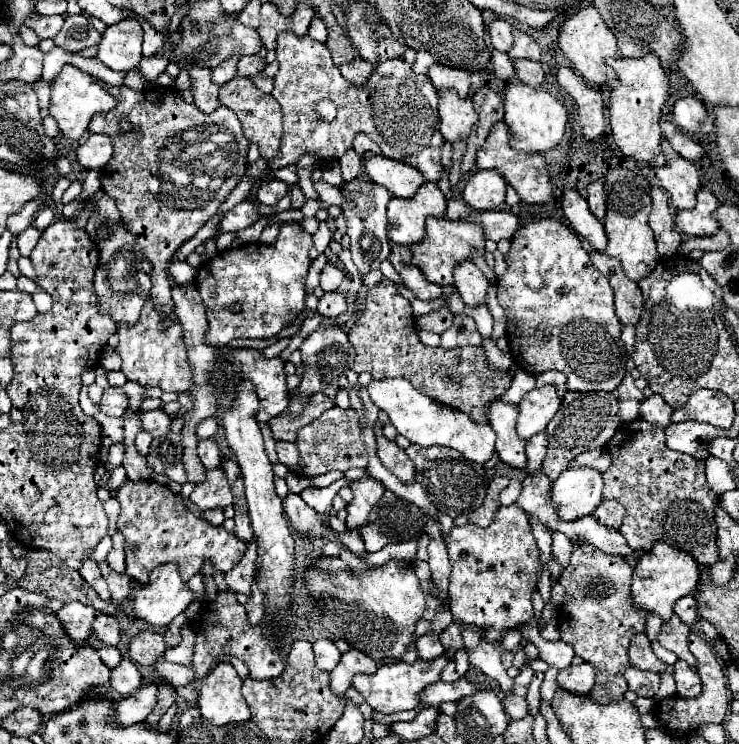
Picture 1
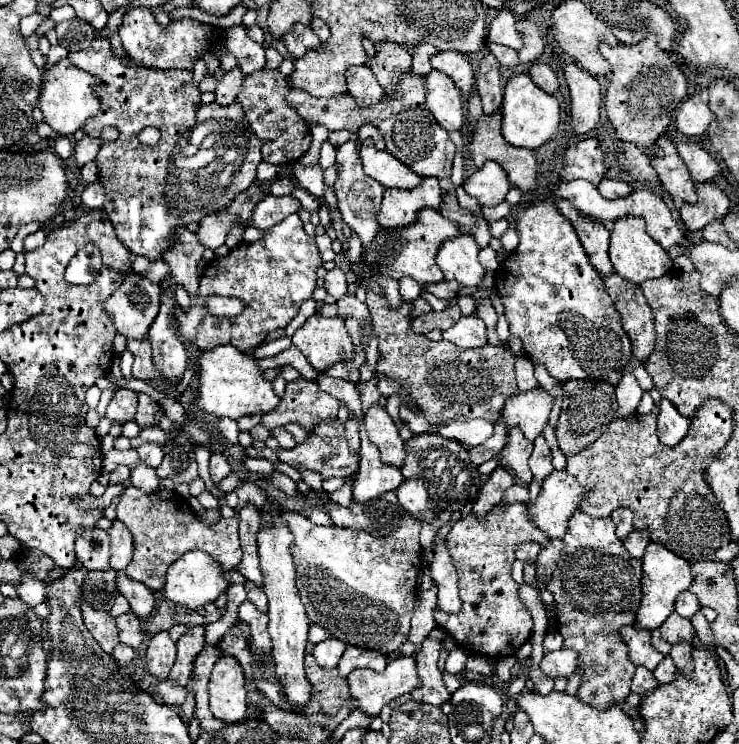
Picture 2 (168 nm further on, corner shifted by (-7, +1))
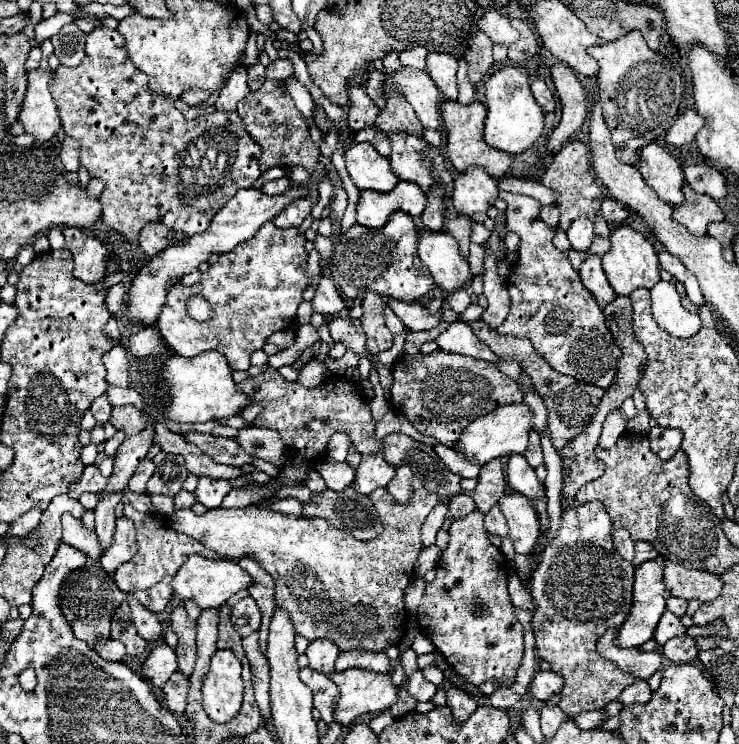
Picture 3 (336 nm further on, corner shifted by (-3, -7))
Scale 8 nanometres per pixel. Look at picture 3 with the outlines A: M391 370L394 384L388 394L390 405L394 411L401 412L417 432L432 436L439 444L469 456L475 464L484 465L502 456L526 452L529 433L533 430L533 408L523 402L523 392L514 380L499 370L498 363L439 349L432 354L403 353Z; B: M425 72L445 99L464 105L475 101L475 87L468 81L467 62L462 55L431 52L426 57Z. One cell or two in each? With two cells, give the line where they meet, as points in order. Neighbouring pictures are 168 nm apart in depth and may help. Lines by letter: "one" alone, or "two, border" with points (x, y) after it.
A: two, border (522, 402), (504, 404), (476, 417), (460, 433), (453, 447)
B: two, border (458, 56), (456, 70), (457, 100)

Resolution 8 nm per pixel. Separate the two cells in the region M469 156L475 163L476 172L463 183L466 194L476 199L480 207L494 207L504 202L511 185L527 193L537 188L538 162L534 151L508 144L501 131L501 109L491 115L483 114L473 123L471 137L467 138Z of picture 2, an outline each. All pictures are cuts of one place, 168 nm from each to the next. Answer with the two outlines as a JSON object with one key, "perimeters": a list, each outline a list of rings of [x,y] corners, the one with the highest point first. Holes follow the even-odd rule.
{"perimeters":[[[[501,109],[491,115],[483,114],[480,119],[473,123],[471,137],[467,138],[466,146],[468,147],[469,156],[476,168],[481,168],[486,161],[496,162],[506,172],[508,181],[512,186],[527,193],[537,188],[537,169],[538,162],[534,151],[529,148],[519,148],[508,144],[501,131]]],[[[486,161],[463,183],[466,194],[476,199],[480,207],[494,207],[504,202],[510,190],[506,172],[496,162]]]]}

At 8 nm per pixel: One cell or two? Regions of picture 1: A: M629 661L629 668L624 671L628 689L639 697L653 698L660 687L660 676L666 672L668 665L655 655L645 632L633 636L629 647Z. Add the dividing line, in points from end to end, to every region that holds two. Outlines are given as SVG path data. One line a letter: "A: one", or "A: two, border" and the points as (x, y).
A: two, border (630, 666), (653, 670), (660, 675)

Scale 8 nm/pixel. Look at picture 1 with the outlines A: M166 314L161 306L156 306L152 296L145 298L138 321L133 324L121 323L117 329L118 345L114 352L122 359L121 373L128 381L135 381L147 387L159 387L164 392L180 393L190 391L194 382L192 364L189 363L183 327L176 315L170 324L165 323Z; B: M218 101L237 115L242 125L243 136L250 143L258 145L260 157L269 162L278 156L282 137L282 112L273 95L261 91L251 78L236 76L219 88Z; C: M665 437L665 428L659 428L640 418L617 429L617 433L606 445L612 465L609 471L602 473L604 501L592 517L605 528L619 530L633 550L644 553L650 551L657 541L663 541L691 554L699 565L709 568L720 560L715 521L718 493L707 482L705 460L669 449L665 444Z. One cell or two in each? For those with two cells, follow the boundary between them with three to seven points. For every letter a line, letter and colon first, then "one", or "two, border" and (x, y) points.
A: one
B: one
C: two, border (604, 500), (614, 498), (625, 509), (621, 526), (617, 529)

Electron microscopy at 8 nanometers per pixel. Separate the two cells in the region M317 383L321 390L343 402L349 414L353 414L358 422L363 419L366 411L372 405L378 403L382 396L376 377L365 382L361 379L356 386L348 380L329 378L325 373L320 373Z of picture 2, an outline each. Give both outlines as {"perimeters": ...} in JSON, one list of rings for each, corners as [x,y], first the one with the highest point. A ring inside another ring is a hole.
{"perimeters":[[[[320,373],[317,383],[321,390],[343,402],[349,414],[353,414],[358,422],[363,419],[365,413],[362,411],[360,396],[354,383],[345,379],[329,378],[325,373]]],[[[376,377],[371,378],[371,380],[359,380],[356,390],[360,396],[362,411],[366,411],[374,404],[378,403],[382,393],[378,389],[378,380]]]]}

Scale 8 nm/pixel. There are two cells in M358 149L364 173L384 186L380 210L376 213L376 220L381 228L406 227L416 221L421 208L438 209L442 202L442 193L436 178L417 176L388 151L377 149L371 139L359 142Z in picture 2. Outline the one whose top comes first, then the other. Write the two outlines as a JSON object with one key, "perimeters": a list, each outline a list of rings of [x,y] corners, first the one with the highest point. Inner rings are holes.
{"perimeters":[[[[371,139],[359,142],[358,149],[364,173],[376,180],[377,184],[384,186],[384,189],[412,189],[422,181],[422,177],[417,176],[398,158],[385,149],[377,149]]],[[[422,177],[420,184],[412,189],[384,189],[380,210],[377,210],[376,220],[381,228],[406,227],[416,221],[421,208],[438,209],[442,202],[442,193],[439,182],[433,177]]]]}

